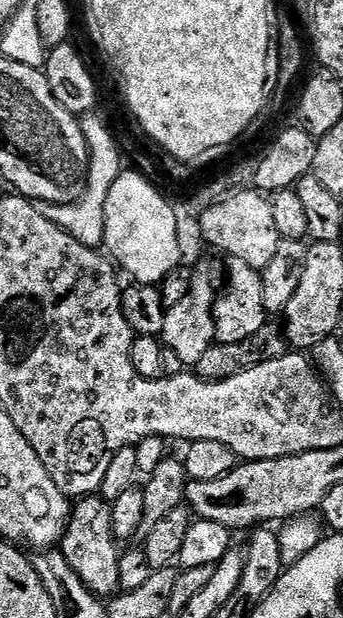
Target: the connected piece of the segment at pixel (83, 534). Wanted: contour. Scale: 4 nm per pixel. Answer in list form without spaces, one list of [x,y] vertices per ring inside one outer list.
[[[99,496],[81,498],[73,505],[68,527],[58,543],[60,555],[70,564],[82,584],[101,600],[108,600],[120,590],[118,564],[122,553],[112,527],[112,506]]]

